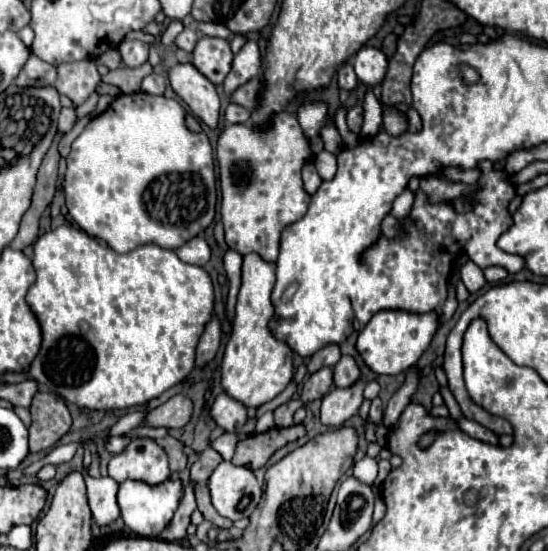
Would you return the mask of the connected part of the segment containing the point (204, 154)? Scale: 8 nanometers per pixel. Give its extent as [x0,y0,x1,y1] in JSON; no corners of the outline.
[64,92,216,254]

